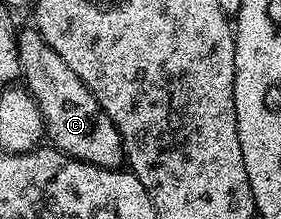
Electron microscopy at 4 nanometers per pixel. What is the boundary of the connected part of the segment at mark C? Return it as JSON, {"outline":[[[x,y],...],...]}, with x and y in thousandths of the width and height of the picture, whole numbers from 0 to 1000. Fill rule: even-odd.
{"outline":[[[75,123],[57,155],[57,210],[71,342],[96,416],[110,420],[142,489],[181,671],[210,676],[260,731],[302,731],[310,749],[367,767],[427,767],[448,731],[441,626],[413,589],[409,557],[356,498],[349,447],[335,447],[292,356],[235,301],[224,265],[142,169],[125,123]]]}

